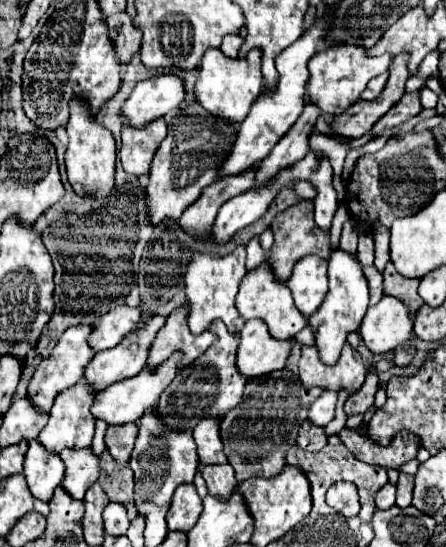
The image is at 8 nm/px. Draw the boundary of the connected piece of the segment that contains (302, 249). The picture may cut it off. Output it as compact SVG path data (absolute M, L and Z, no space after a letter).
M301 200L299 204L277 214L271 224L271 232L275 236L275 242L273 242L273 248L269 250L269 266L271 266L271 272L275 274L277 282L287 282L293 266L303 256L315 254L315 256L321 256L327 260L331 254L329 234L323 234L321 230L317 230L317 224L313 220L313 202L311 200Z

